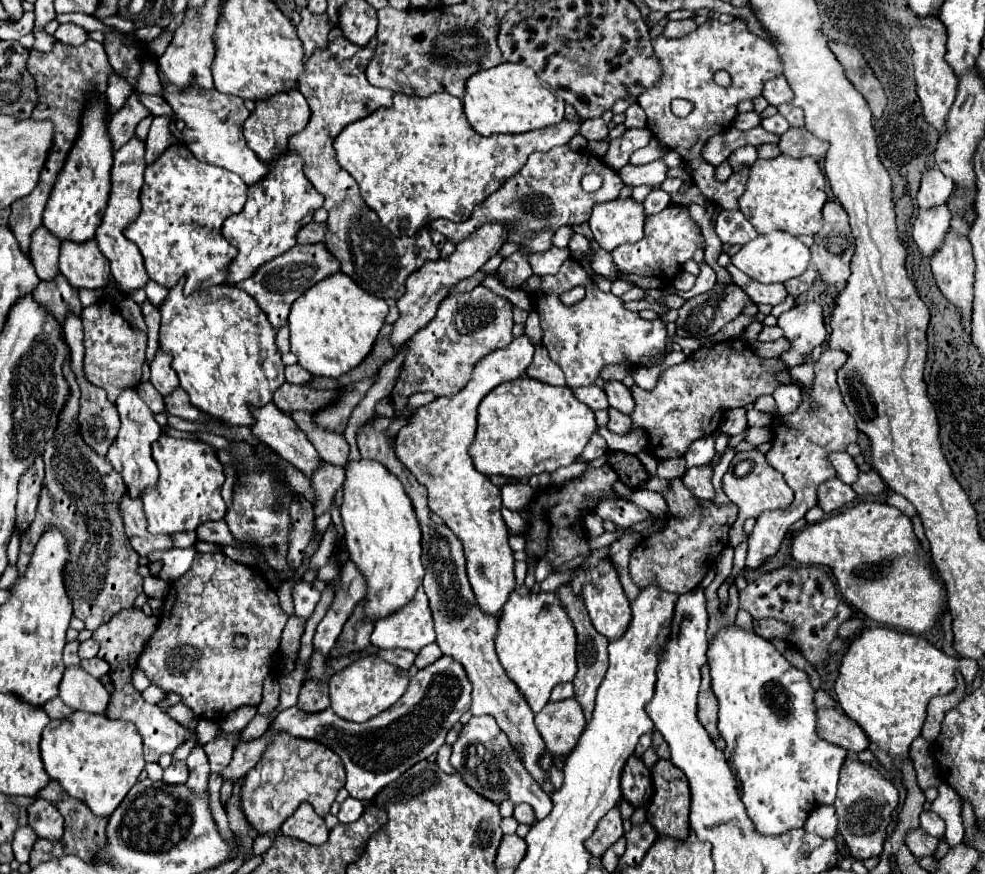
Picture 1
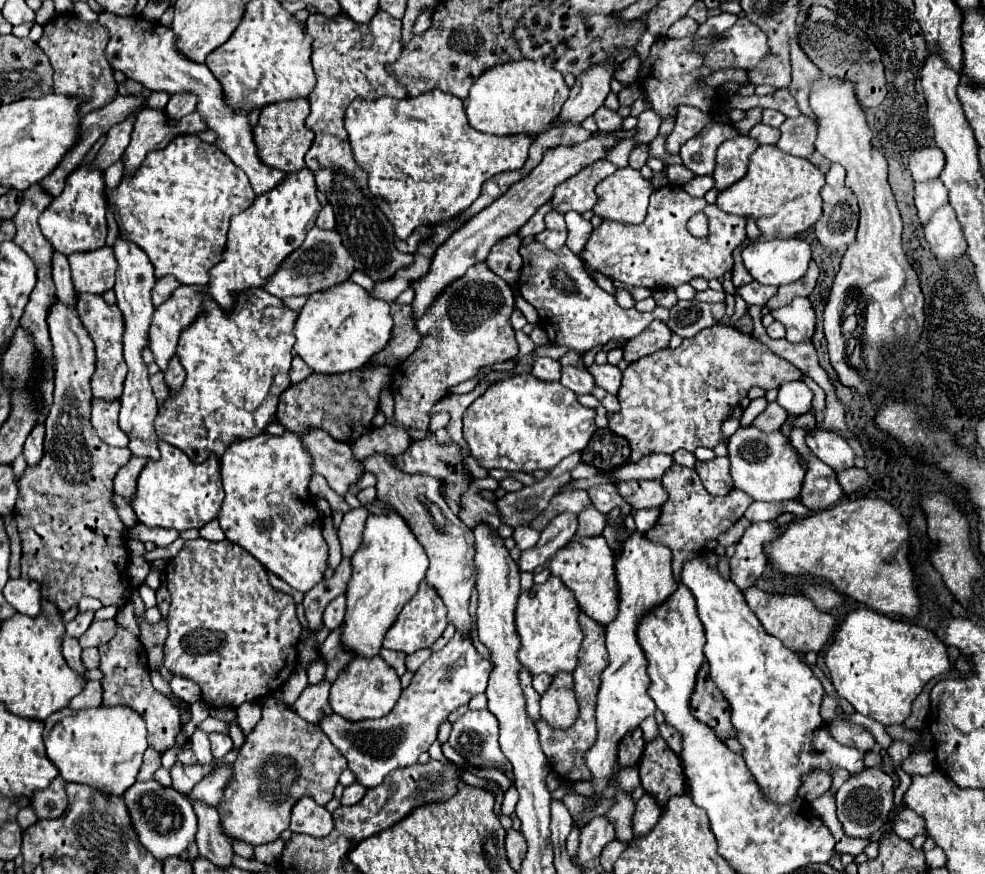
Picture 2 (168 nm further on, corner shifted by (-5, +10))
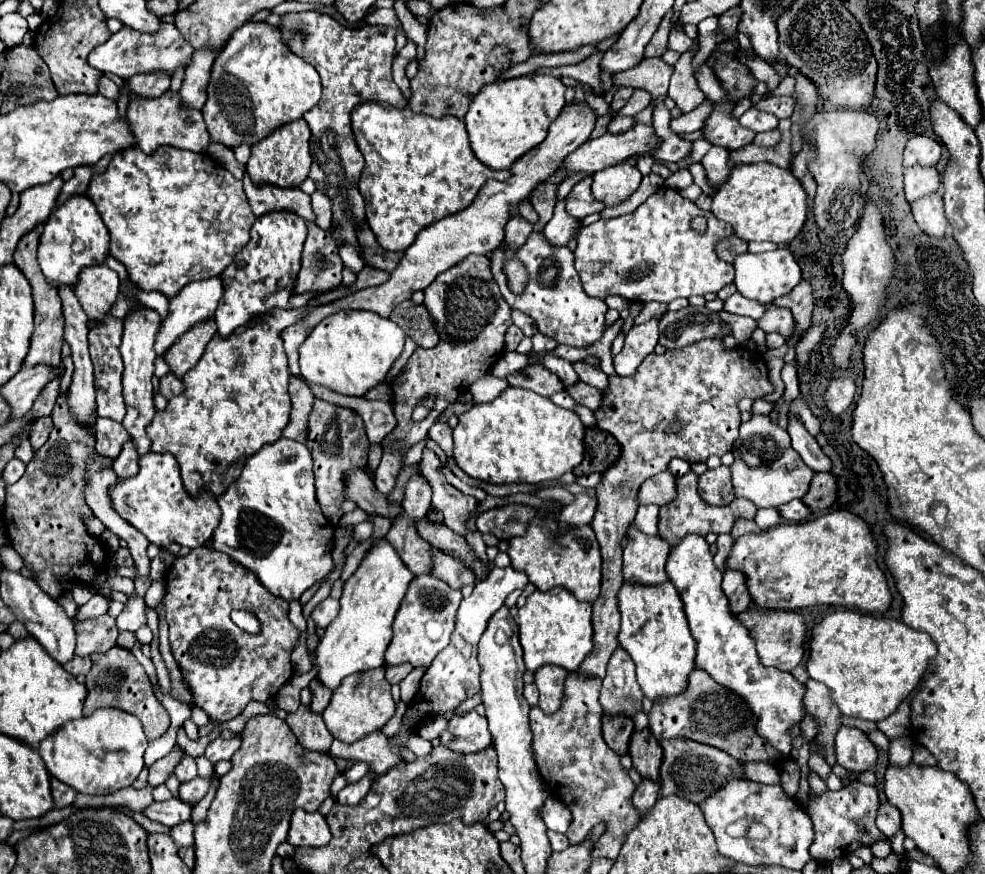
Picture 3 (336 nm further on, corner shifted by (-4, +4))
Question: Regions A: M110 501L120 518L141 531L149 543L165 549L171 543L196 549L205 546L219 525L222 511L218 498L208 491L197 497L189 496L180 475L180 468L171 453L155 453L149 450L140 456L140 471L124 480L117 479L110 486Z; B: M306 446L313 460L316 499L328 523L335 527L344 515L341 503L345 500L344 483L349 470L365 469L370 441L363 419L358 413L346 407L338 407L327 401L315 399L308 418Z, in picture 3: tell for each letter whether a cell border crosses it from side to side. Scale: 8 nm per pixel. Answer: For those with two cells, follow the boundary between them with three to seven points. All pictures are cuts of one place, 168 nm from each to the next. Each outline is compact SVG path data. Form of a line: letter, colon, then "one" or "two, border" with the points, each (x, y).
A: one
B: one

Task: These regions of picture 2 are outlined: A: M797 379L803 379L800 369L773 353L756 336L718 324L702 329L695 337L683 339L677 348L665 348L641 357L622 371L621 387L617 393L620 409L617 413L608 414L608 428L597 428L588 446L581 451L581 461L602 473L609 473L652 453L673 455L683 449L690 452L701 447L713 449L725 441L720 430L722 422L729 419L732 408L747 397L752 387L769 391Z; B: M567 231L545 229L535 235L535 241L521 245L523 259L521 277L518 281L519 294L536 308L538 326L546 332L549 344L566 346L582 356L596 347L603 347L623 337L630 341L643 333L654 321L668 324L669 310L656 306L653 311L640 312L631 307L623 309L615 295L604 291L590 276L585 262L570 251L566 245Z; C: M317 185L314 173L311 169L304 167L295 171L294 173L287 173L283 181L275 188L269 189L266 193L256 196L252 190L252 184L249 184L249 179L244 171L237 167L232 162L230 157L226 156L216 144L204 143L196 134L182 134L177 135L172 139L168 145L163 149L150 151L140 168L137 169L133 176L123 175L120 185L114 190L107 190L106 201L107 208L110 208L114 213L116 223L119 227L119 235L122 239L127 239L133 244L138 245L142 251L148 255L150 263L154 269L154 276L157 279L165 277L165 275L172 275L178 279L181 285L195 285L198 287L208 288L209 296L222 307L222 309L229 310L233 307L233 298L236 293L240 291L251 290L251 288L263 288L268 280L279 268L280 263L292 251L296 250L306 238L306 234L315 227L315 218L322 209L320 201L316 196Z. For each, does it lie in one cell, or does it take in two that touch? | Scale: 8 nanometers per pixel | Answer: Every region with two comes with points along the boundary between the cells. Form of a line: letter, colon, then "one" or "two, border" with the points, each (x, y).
A: two, border (608, 428), (627, 441), (630, 449), (630, 461)
B: two, border (535, 240), (552, 251), (556, 251), (564, 246)
C: two, border (256, 196), (247, 207), (230, 218), (226, 244), (220, 259), (208, 272), (207, 285)

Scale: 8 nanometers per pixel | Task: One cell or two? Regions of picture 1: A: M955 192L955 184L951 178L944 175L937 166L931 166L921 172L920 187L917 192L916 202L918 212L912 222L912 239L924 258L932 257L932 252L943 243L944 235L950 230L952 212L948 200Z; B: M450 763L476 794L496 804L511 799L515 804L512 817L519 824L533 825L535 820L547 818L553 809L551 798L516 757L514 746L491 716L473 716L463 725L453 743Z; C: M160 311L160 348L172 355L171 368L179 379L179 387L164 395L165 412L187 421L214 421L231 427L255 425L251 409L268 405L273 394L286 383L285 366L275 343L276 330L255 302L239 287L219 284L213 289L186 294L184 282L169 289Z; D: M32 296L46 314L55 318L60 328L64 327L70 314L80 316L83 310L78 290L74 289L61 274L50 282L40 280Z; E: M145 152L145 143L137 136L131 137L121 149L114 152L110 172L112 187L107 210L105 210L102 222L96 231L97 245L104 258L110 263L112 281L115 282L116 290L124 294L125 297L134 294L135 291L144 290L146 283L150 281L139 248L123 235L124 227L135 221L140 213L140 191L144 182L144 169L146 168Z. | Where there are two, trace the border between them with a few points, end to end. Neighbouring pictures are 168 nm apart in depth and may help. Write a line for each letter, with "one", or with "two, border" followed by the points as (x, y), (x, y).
A: two, border (947, 202), (932, 206), (918, 208)
B: two, border (515, 805), (522, 802), (527, 803), (536, 819)
C: two, border (179, 386), (186, 392), (190, 403), (207, 420)
D: one
E: one

